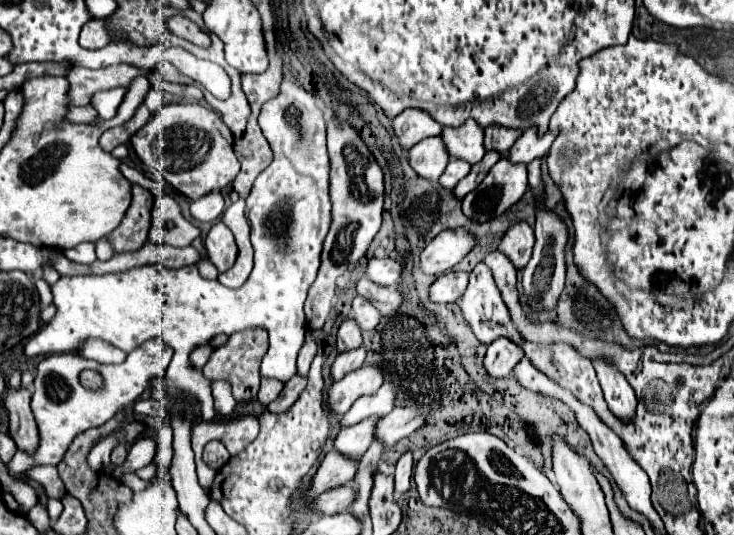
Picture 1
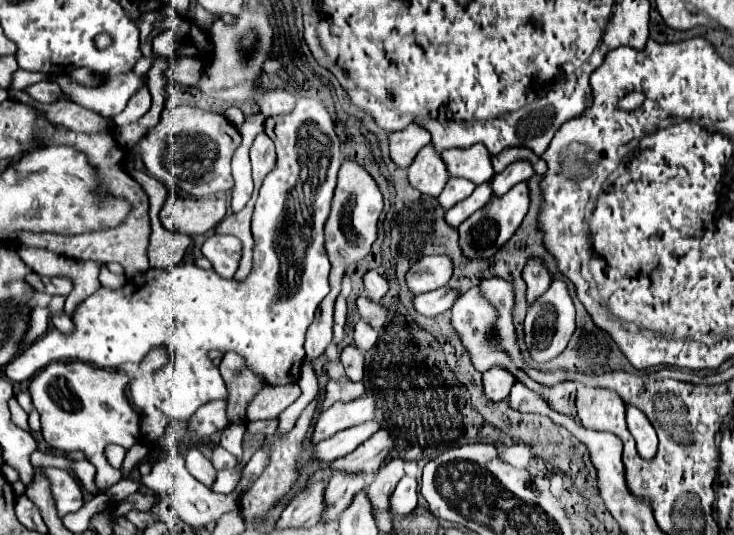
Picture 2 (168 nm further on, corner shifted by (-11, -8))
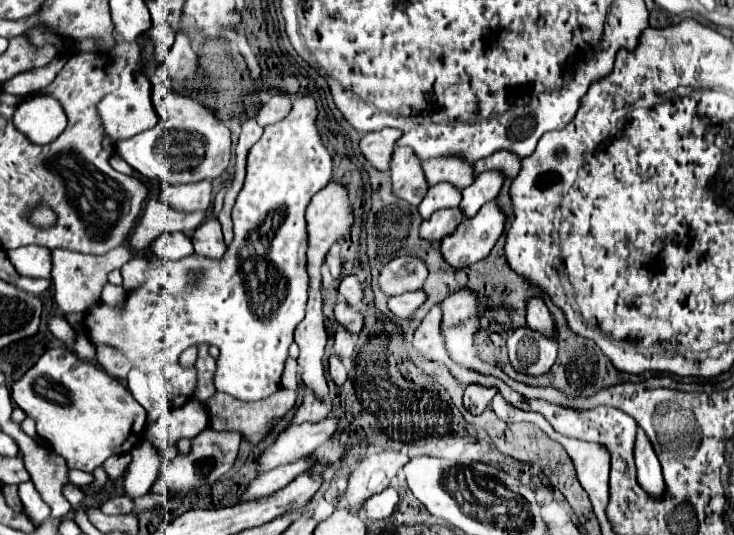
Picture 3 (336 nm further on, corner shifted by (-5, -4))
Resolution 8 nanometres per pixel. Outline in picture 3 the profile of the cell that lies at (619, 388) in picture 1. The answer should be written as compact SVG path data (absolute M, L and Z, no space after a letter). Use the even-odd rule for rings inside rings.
M638 428L634 458L636 458L636 468L638 468L638 484L642 486L642 490L648 492L656 500L664 498L666 482L660 470L660 462L642 428Z

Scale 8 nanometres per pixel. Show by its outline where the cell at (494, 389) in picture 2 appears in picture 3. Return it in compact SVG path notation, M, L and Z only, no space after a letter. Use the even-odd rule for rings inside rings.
M478 384L466 386L466 390L464 390L464 408L472 416L478 416L492 402L494 394L496 394L496 388L484 388L484 386L478 386Z

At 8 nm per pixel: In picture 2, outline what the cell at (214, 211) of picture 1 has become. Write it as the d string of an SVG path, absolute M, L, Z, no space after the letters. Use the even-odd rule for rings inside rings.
M170 196L160 212L160 220L168 230L194 236L216 228L216 224L226 216L226 210L226 198L210 196L202 200L182 200Z

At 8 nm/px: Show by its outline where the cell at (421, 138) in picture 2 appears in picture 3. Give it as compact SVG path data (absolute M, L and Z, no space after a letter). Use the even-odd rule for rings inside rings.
M384 128L378 132L368 132L360 140L360 152L362 156L376 168L376 170L388 170L390 156L394 152L396 140L402 132L396 128Z

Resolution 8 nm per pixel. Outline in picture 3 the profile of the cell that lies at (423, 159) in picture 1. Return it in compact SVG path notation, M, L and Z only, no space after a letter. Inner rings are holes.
M396 148L390 162L392 174L392 194L406 200L412 206L418 206L428 190L422 164L410 148Z

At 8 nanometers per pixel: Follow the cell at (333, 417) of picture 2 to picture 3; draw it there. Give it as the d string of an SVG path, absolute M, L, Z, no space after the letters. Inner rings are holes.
M326 418L322 422L306 422L294 424L282 430L274 444L266 448L258 458L258 474L272 470L276 466L284 466L284 462L294 462L294 458L302 458L314 452L320 444L330 440L338 428L338 418Z

